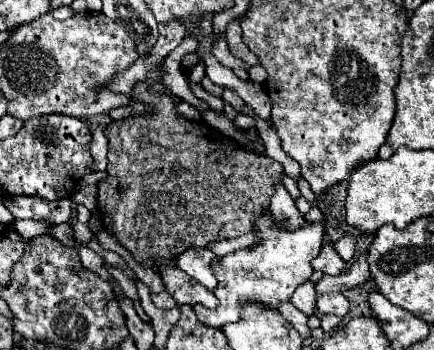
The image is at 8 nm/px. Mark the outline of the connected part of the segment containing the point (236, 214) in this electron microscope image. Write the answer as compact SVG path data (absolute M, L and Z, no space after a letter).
M138 84L136 86L134 98L150 104L154 108L154 112L150 116L128 116L128 118L124 118L120 122L108 124L106 130L104 130L106 138L110 140L110 144L108 144L110 146L110 150L108 150L108 176L98 182L98 216L102 216L100 220L102 220L104 230L108 230L124 248L128 248L136 262L140 262L144 266L150 266L154 270L160 270L162 266L176 266L178 254L182 254L188 246L206 246L206 244L216 242L216 240L236 238L236 236L242 236L242 234L250 232L254 220L262 214L262 210L266 210L268 200L274 194L272 182L274 180L282 180L284 168L278 162L274 162L272 158L268 158L268 156L254 154L254 152L238 146L234 140L230 142L230 138L218 134L214 128L206 126L204 122L192 122L192 120L186 120L186 118L178 116L176 102L170 96L156 96L156 94L152 94L146 84Z

